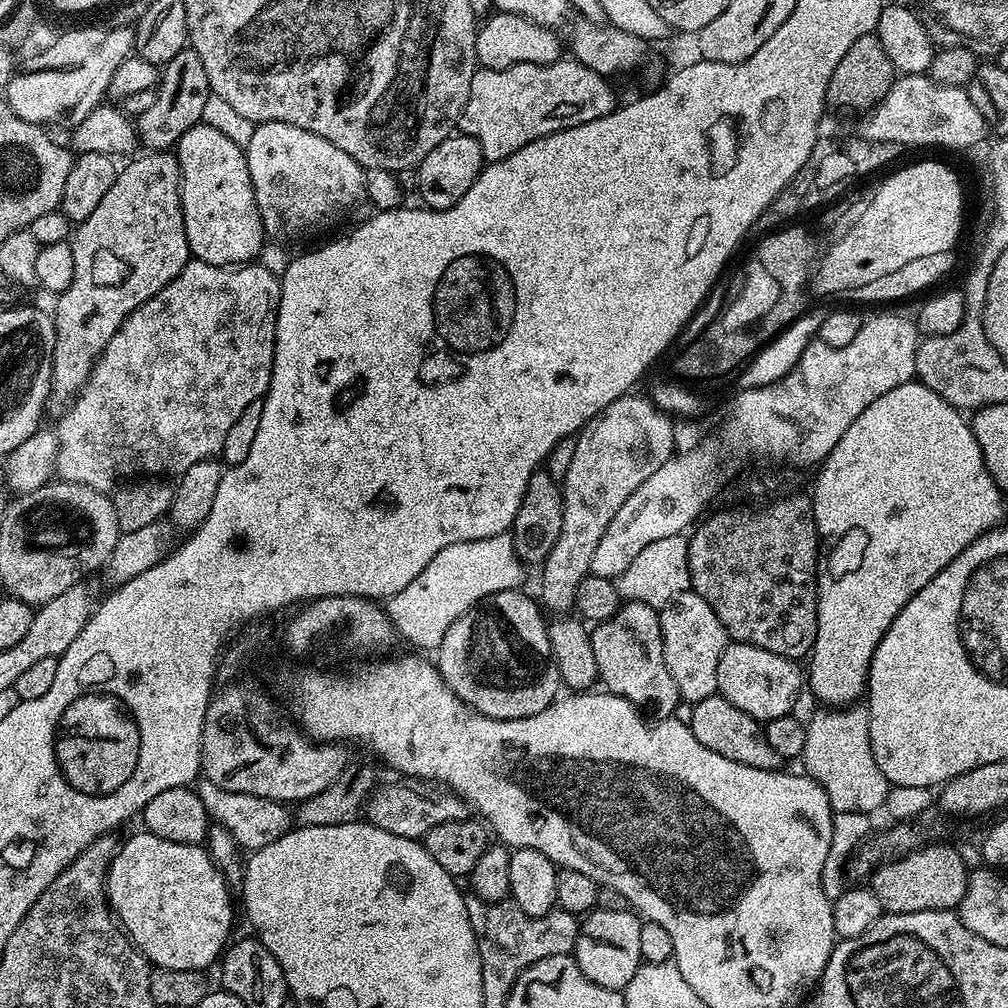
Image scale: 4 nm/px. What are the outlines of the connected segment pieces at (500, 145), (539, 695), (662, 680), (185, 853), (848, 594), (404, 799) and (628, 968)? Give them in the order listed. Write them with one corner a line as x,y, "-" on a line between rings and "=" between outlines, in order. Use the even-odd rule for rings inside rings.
561,58
552,64
515,64
509,68
477,67
458,128
463,135
479,142
485,161
501,160
538,138
610,114
618,107
618,100
608,84
609,77
582,66
575,58
=
524,590
495,592
458,617
450,630
446,630
446,638
442,638
440,647
435,649
434,663
442,678
450,690
454,690
454,694
458,694
458,698
462,698
462,702
469,704
475,712
495,720
513,720
530,718
556,703
556,691
562,688
558,666
552,656
545,613
533,597
532,600
=
637,600
621,603
620,608
609,620
597,623
590,632
594,646
594,662
598,662
599,683
614,696
621,696
631,704
643,706
653,704
664,718
671,717
676,707
682,704
678,686
674,686
674,678
670,678
670,670
664,665
662,654
662,630
660,629
659,611
646,606
=
140,830
137,836
132,836
128,841
121,843
116,849
116,857
112,859
108,867
108,882
106,885
108,894
108,907
112,909
119,925
127,932
132,943
138,951
148,959
148,963
166,970
208,970
208,967
215,965
221,959
222,953
229,943
232,932
232,894
230,885
224,879
224,874
219,866
215,864
207,851
199,844
175,844
166,842
166,838
158,838
150,831
=
909,382
902,386
894,386
894,390
886,390
838,438
838,446
830,450
830,454
819,465
820,473
816,476
816,485
810,489
812,498
812,509
816,519
816,532
820,535
820,558
818,561
818,571
816,573
816,605
818,606
818,622
816,623
816,641
812,643
812,651
807,657
808,672
806,668
806,684
812,687
812,692
821,700
824,706
852,706
857,703
856,700
865,695
866,685
868,682
868,671
872,668
872,655
882,642
886,630
898,618
902,606
926,586
939,574
970,542
988,532
991,528
997,527
1005,519
1004,500
1005,493
1001,492
1000,487
994,482
990,470
986,470
986,462
982,458
982,450
972,433
972,425
967,419
963,420
961,409
956,408
953,404
947,404
934,390
930,390
924,384
919,382
=
400,778
397,781
397,784
388,784
385,788
377,787
369,796
366,805
367,823
382,830
390,830
390,834
398,834
402,838
420,840
427,832
434,830
434,826
442,826
442,822
469,819
470,805
451,788
431,780
=
596,908
583,917
580,933
576,939
574,955
576,965
598,986
623,990
640,969
642,954
641,917
635,911
611,911

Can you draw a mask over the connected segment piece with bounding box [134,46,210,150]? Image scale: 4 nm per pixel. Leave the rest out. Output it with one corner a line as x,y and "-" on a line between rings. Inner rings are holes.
191,46
183,48
170,62
163,65
160,83
155,89
154,106
146,114
135,117
134,125
141,145
148,150
168,150
176,145
193,126
202,121
202,109
210,95
206,66

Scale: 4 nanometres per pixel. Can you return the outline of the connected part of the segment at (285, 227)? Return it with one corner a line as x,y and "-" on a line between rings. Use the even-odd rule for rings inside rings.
289,123
259,124
245,156
264,231
273,239
300,236
365,201
361,165
312,131

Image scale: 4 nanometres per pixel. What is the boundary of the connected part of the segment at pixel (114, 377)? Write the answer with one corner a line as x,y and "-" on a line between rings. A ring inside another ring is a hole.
195,258
189,259
188,265
178,273
165,288
158,290
152,300
147,300
138,310
129,314
122,326
106,342
106,346
96,357
92,373
84,381
84,387
80,389
72,405
67,412
59,417
58,426
54,431
58,442
58,454
56,455
56,472
60,480
69,480
72,484
90,486
99,492
111,493
117,487
120,475
124,478
176,478
194,462
211,460
220,456
222,442
226,442
226,433
230,426
238,422
238,414
250,406
250,402
263,398
268,393
272,367
274,366
274,346
276,345
276,315
280,305
280,282
270,271
263,268
259,262
249,262
231,268
219,268
213,264
207,264

